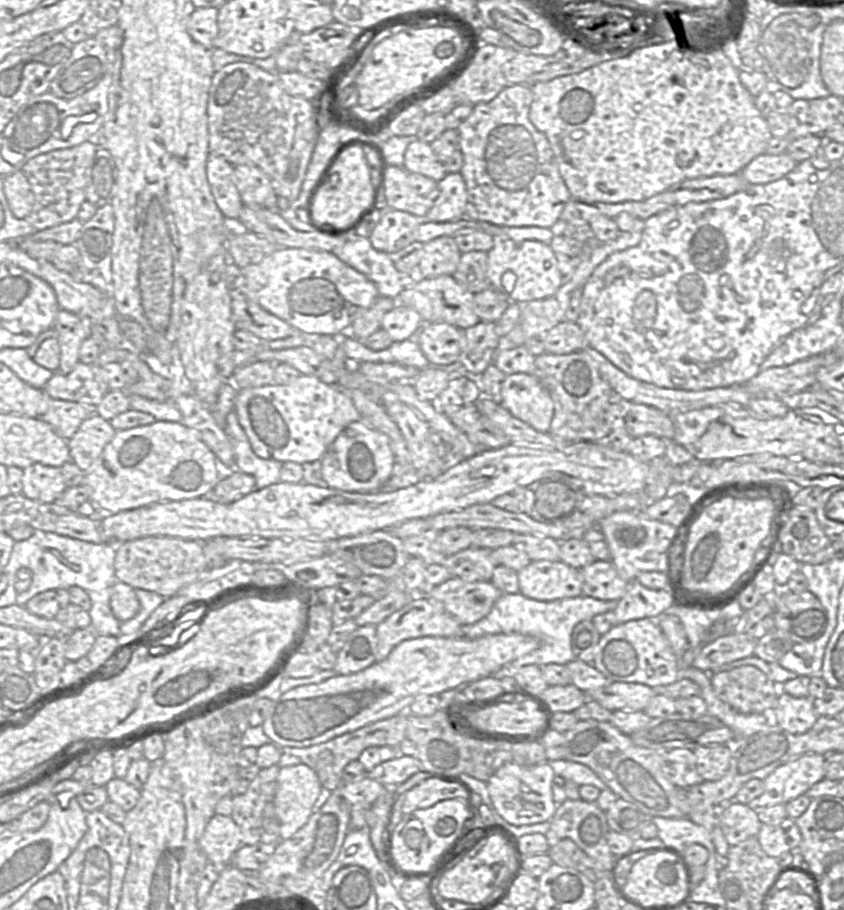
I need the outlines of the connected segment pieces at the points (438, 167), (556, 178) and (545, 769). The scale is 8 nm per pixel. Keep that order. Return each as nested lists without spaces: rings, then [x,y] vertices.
[[[418,138],[407,146],[403,167],[409,173],[420,173],[436,182],[447,175],[444,163],[437,159],[430,143]]]
[[[507,85],[491,101],[476,104],[470,116],[457,128],[459,149],[464,158],[459,172],[465,180],[468,194],[465,217],[498,226],[558,229],[560,215],[572,196],[560,175],[548,139],[529,119],[532,101],[531,86]]]
[[[549,761],[530,766],[505,763],[486,784],[497,813],[509,824],[523,826],[549,821],[553,817],[558,806],[552,796],[554,777]]]

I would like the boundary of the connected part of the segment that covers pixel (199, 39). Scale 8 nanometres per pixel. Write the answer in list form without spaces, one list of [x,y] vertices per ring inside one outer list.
[[[196,8],[187,22],[187,31],[192,39],[207,49],[213,48],[213,40],[218,35],[218,8]]]

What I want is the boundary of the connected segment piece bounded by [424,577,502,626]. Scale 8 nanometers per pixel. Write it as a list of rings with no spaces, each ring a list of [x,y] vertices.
[[[458,577],[434,588],[425,597],[443,604],[446,612],[462,626],[474,624],[490,612],[502,595],[490,581],[469,582]]]

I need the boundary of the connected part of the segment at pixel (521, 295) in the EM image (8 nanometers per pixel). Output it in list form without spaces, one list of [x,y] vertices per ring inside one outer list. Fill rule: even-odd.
[[[496,238],[496,243],[487,252],[487,278],[490,286],[504,293],[512,303],[524,304],[553,296],[565,281],[558,268],[558,260],[550,245],[537,240],[514,241],[509,238]],[[511,271],[516,276],[514,289],[509,292],[502,285],[502,276]]]

